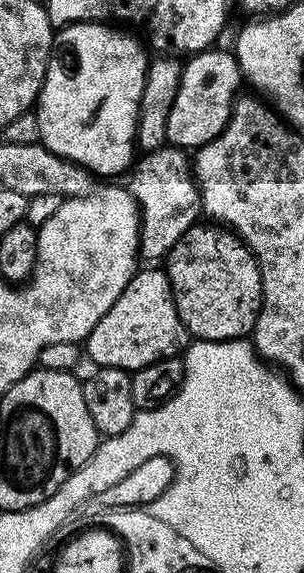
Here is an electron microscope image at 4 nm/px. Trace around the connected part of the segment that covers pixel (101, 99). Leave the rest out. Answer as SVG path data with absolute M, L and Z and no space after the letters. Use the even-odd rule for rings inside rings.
M105 22L71 23L61 28L54 37L50 64L36 104L42 146L61 159L79 163L98 177L118 175L122 170L125 172L136 159L134 130L138 124L140 93L144 93L148 55L142 52L141 42L138 44L132 36L122 31L125 30Z

